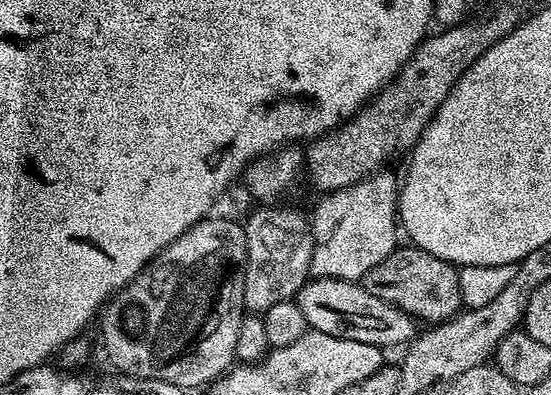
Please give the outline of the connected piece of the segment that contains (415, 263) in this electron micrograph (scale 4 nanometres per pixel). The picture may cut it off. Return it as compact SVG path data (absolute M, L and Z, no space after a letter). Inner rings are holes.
M399 245L375 269L365 274L365 290L375 293L392 307L403 309L403 313L425 325L436 325L452 319L462 310L460 277L454 264L443 261L431 253L412 245ZM422 319L422 320L421 320Z

